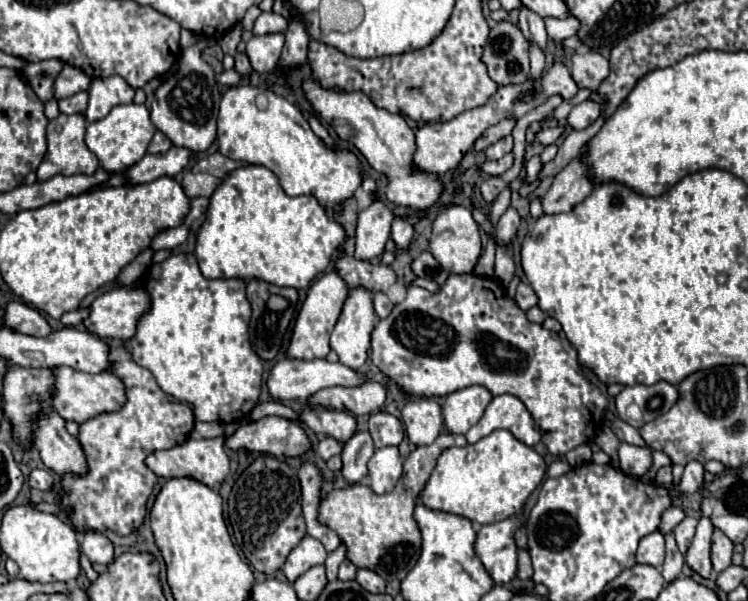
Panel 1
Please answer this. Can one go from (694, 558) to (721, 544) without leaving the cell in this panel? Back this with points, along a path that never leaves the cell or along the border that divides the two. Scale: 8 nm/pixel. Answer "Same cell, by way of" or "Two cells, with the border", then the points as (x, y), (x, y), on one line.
Two cells, with the border (714, 575), (711, 561), (711, 543), (715, 529)

